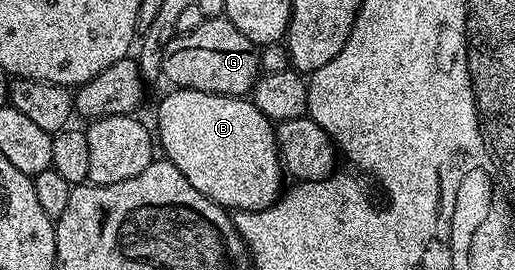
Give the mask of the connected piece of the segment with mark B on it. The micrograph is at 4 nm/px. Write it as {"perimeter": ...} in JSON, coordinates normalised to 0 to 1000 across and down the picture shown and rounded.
{"perimeter":[[[379,330],[328,333],[332,344],[307,389],[307,485],[303,522],[318,563],[320,593],[332,596],[365,663],[388,722],[412,737],[441,781],[489,781],[511,774],[540,741],[550,711],[548,656],[551,630],[548,593],[540,581],[540,500],[534,452],[513,430],[478,359],[445,359],[419,352],[404,337]]]}

